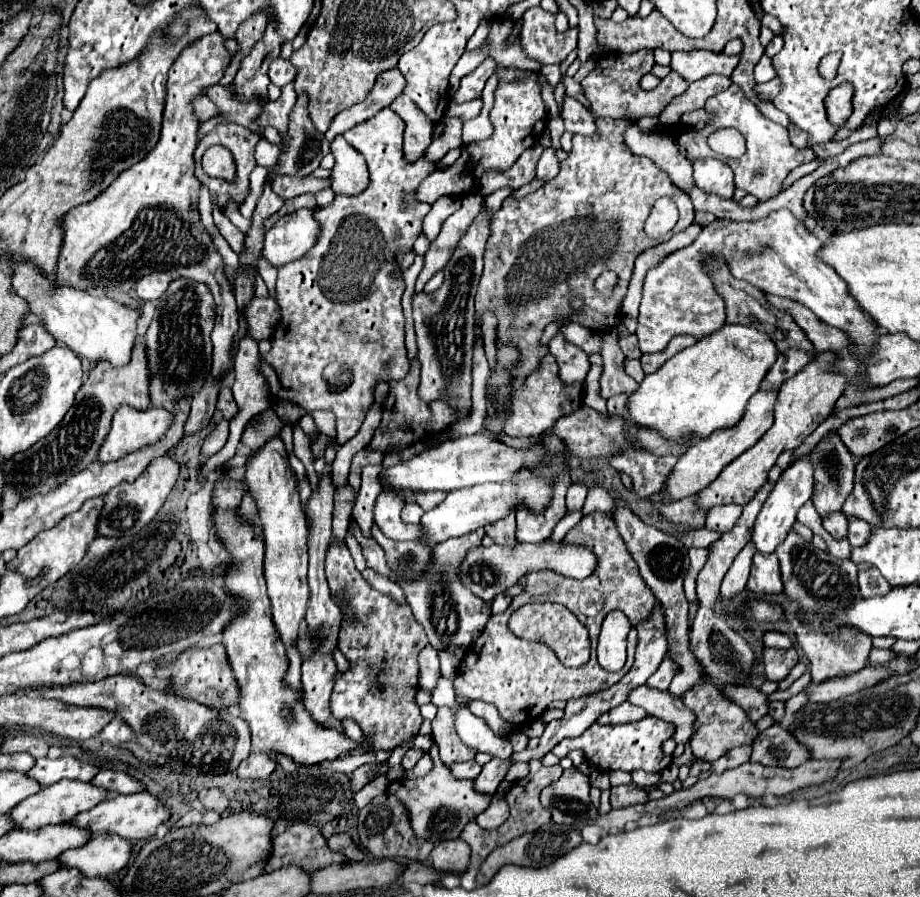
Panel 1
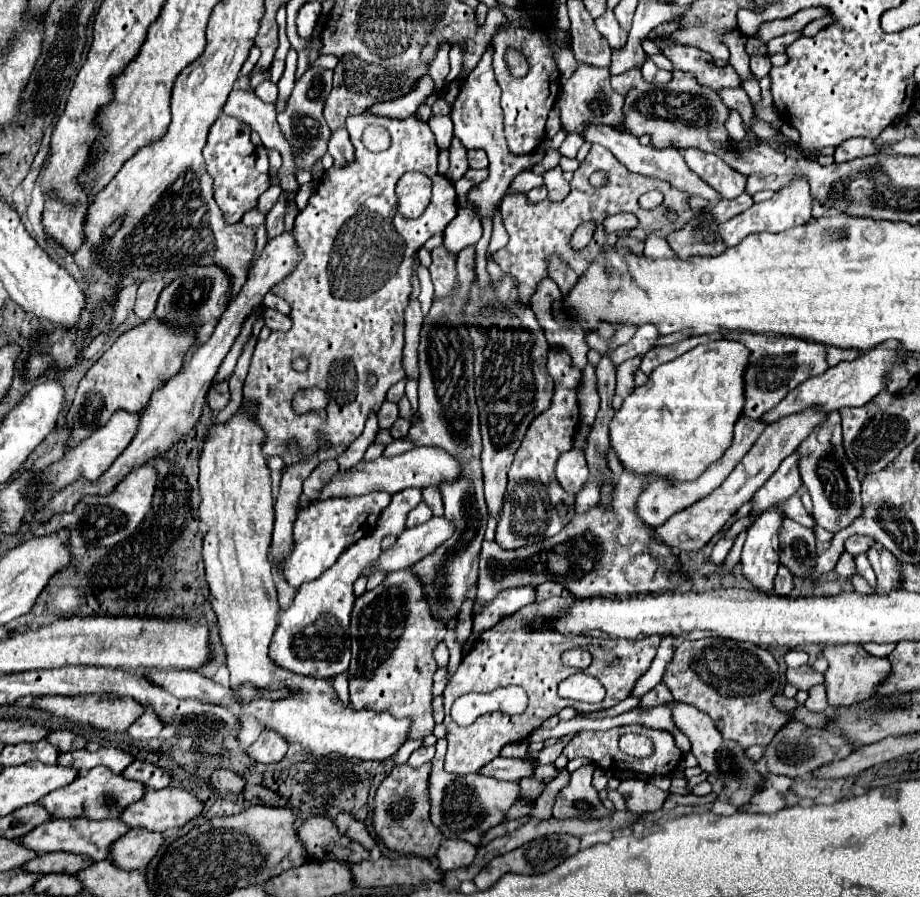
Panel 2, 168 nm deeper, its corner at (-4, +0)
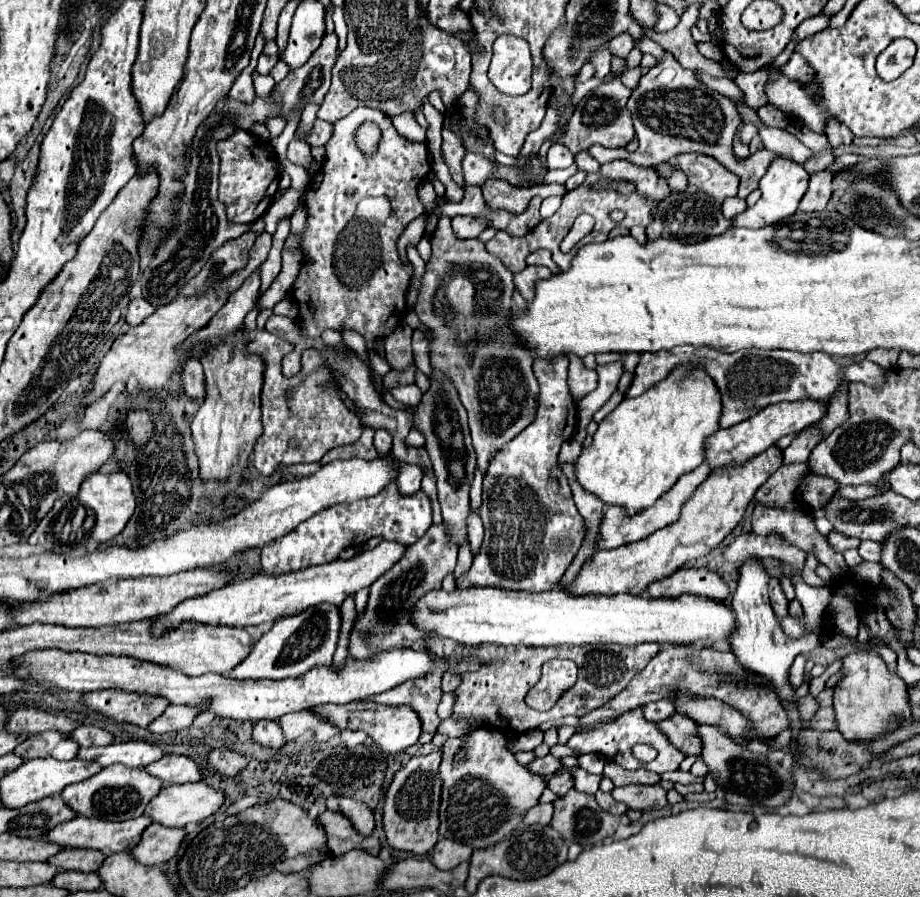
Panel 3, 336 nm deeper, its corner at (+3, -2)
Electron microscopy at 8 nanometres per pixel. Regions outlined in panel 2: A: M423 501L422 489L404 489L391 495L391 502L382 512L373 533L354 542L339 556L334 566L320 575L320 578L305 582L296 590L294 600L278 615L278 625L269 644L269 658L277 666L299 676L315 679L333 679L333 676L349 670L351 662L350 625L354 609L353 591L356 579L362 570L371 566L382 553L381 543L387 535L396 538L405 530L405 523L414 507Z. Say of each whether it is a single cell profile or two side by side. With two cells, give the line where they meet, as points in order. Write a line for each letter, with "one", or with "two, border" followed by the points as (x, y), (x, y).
A: one

